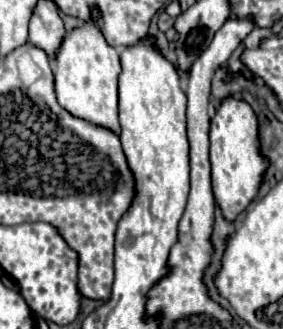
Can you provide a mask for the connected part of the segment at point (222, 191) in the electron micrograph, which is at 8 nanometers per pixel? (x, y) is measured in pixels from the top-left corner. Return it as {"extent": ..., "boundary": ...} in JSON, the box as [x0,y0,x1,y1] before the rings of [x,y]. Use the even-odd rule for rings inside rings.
{"extent":[210,97,264,221],"boundary":[[[234,97],[224,99],[210,123],[210,161],[214,199],[228,221],[242,213],[260,189],[260,173],[264,173],[264,161],[260,161],[260,153],[256,153],[256,149],[260,149],[256,141],[258,121],[252,107],[246,101]]]}

